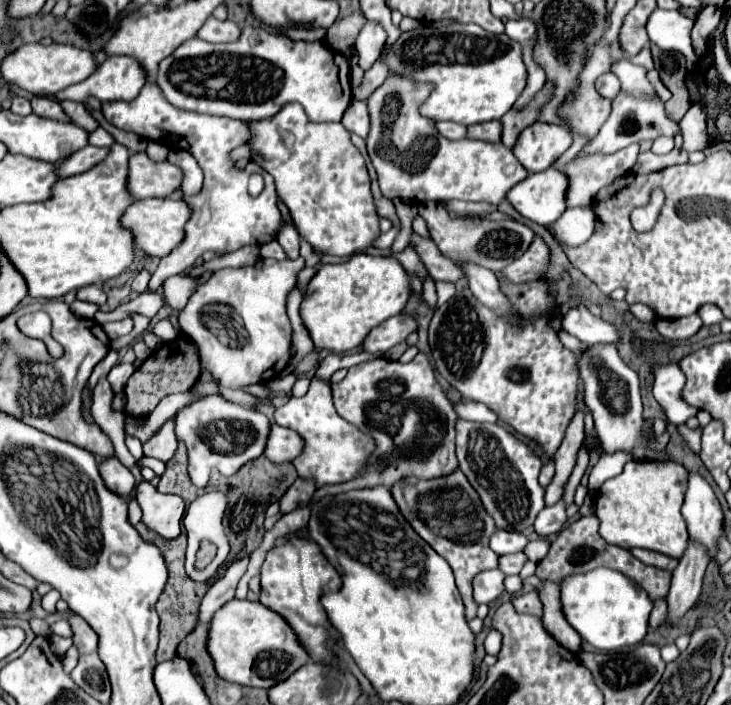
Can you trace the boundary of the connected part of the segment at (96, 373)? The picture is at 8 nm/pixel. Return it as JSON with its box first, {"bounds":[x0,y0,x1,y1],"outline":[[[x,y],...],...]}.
{"bounds":[88,349,118,391],"outline":[[[110,349],[104,359],[102,359],[94,368],[91,377],[88,381],[88,387],[90,386],[91,391],[94,389],[98,380],[103,376],[107,375],[109,371],[116,365],[118,361],[118,353]]]}

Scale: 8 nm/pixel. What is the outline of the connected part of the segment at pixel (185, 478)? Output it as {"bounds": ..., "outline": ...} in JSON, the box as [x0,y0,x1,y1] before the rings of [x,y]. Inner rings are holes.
{"bounds":[161,443,205,505],"outline":[[[183,443],[177,445],[177,451],[175,451],[173,459],[167,461],[167,469],[161,475],[161,481],[165,481],[165,493],[181,495],[187,505],[191,501],[195,501],[201,493],[205,493],[205,489],[197,489],[189,481],[189,475],[187,475],[187,449],[183,447]]]}

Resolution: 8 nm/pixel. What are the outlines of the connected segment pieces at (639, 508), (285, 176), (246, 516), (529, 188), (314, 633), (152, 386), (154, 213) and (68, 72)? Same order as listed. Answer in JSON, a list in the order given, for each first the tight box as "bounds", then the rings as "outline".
[{"bounds":[595,461,689,559],"outline":[[[629,461],[623,473],[607,479],[595,497],[595,515],[601,519],[601,537],[623,549],[641,547],[681,559],[689,543],[687,525],[681,515],[685,491],[687,469],[679,463]]]},{"bounds":[249,103,379,257],"outline":[[[287,103],[279,115],[261,121],[249,121],[249,149],[251,159],[273,175],[279,199],[289,207],[291,219],[299,229],[299,235],[313,247],[313,251],[323,255],[351,257],[373,247],[379,231],[379,215],[371,197],[371,179],[365,167],[365,159],[359,149],[351,143],[349,131],[341,123],[313,123],[307,119],[299,103]]]},{"bounds":[215,455,297,561],"outline":[[[265,455],[245,463],[235,475],[225,477],[215,491],[223,491],[229,497],[229,511],[231,511],[231,561],[241,559],[243,555],[253,553],[263,541],[263,515],[269,503],[279,499],[291,483],[297,479],[297,471],[293,463],[271,463]]]},{"bounds":[507,167,567,227],"outline":[[[549,167],[517,183],[507,193],[507,199],[523,217],[545,227],[567,211],[567,185],[567,175]]]},{"bounds":[259,539,341,663],"outline":[[[291,539],[281,547],[273,547],[261,567],[261,597],[259,601],[287,619],[287,623],[297,631],[299,641],[307,647],[309,655],[317,663],[331,663],[331,639],[337,631],[331,627],[325,609],[319,605],[319,595],[337,591],[341,587],[339,573],[329,565],[319,547],[313,541]]]},{"bounds":[125,315,199,419],"outline":[[[171,315],[169,321],[173,323],[173,327],[177,329],[179,337],[167,345],[161,345],[159,349],[153,351],[153,355],[149,355],[141,367],[137,367],[137,371],[129,377],[127,385],[125,385],[125,395],[127,395],[127,405],[125,405],[125,413],[129,417],[135,419],[145,419],[153,413],[153,409],[157,407],[157,403],[161,401],[161,397],[165,397],[165,393],[179,393],[179,391],[189,391],[193,387],[193,383],[199,377],[199,359],[197,359],[197,349],[195,345],[181,333],[177,315]]]},{"bounds":[121,199,191,257],"outline":[[[139,199],[133,203],[121,223],[135,233],[135,245],[151,257],[169,255],[185,239],[185,225],[191,219],[191,205],[183,199]]]},{"bounds":[1,43,97,95],"outline":[[[31,43],[19,47],[15,53],[7,55],[1,63],[1,73],[9,83],[19,85],[21,89],[35,93],[35,95],[55,95],[61,89],[67,89],[69,85],[81,83],[87,77],[91,77],[97,71],[95,55],[87,49],[79,49],[65,43],[51,43],[49,47],[41,43]]]}]

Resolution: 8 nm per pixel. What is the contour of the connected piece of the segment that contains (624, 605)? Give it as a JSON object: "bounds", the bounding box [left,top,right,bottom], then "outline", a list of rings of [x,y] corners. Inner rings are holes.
{"bounds":[561,569,653,651],"outline":[[[593,569],[583,575],[571,575],[561,581],[561,603],[567,621],[575,631],[599,651],[639,645],[649,631],[653,601],[631,579],[615,569]]]}

